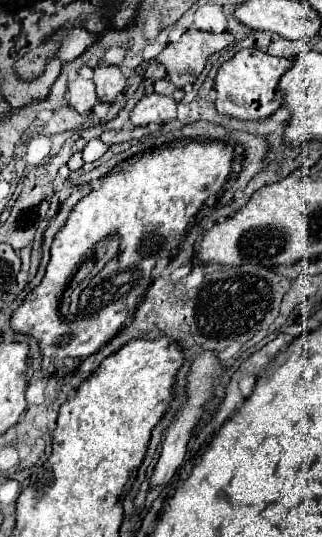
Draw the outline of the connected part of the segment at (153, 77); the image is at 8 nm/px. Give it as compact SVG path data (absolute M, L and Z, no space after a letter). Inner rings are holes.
M152 60L152 62L142 62L142 64L136 68L136 74L142 74L146 80L156 82L156 80L160 80L160 78L166 76L166 68L164 68L160 62Z

